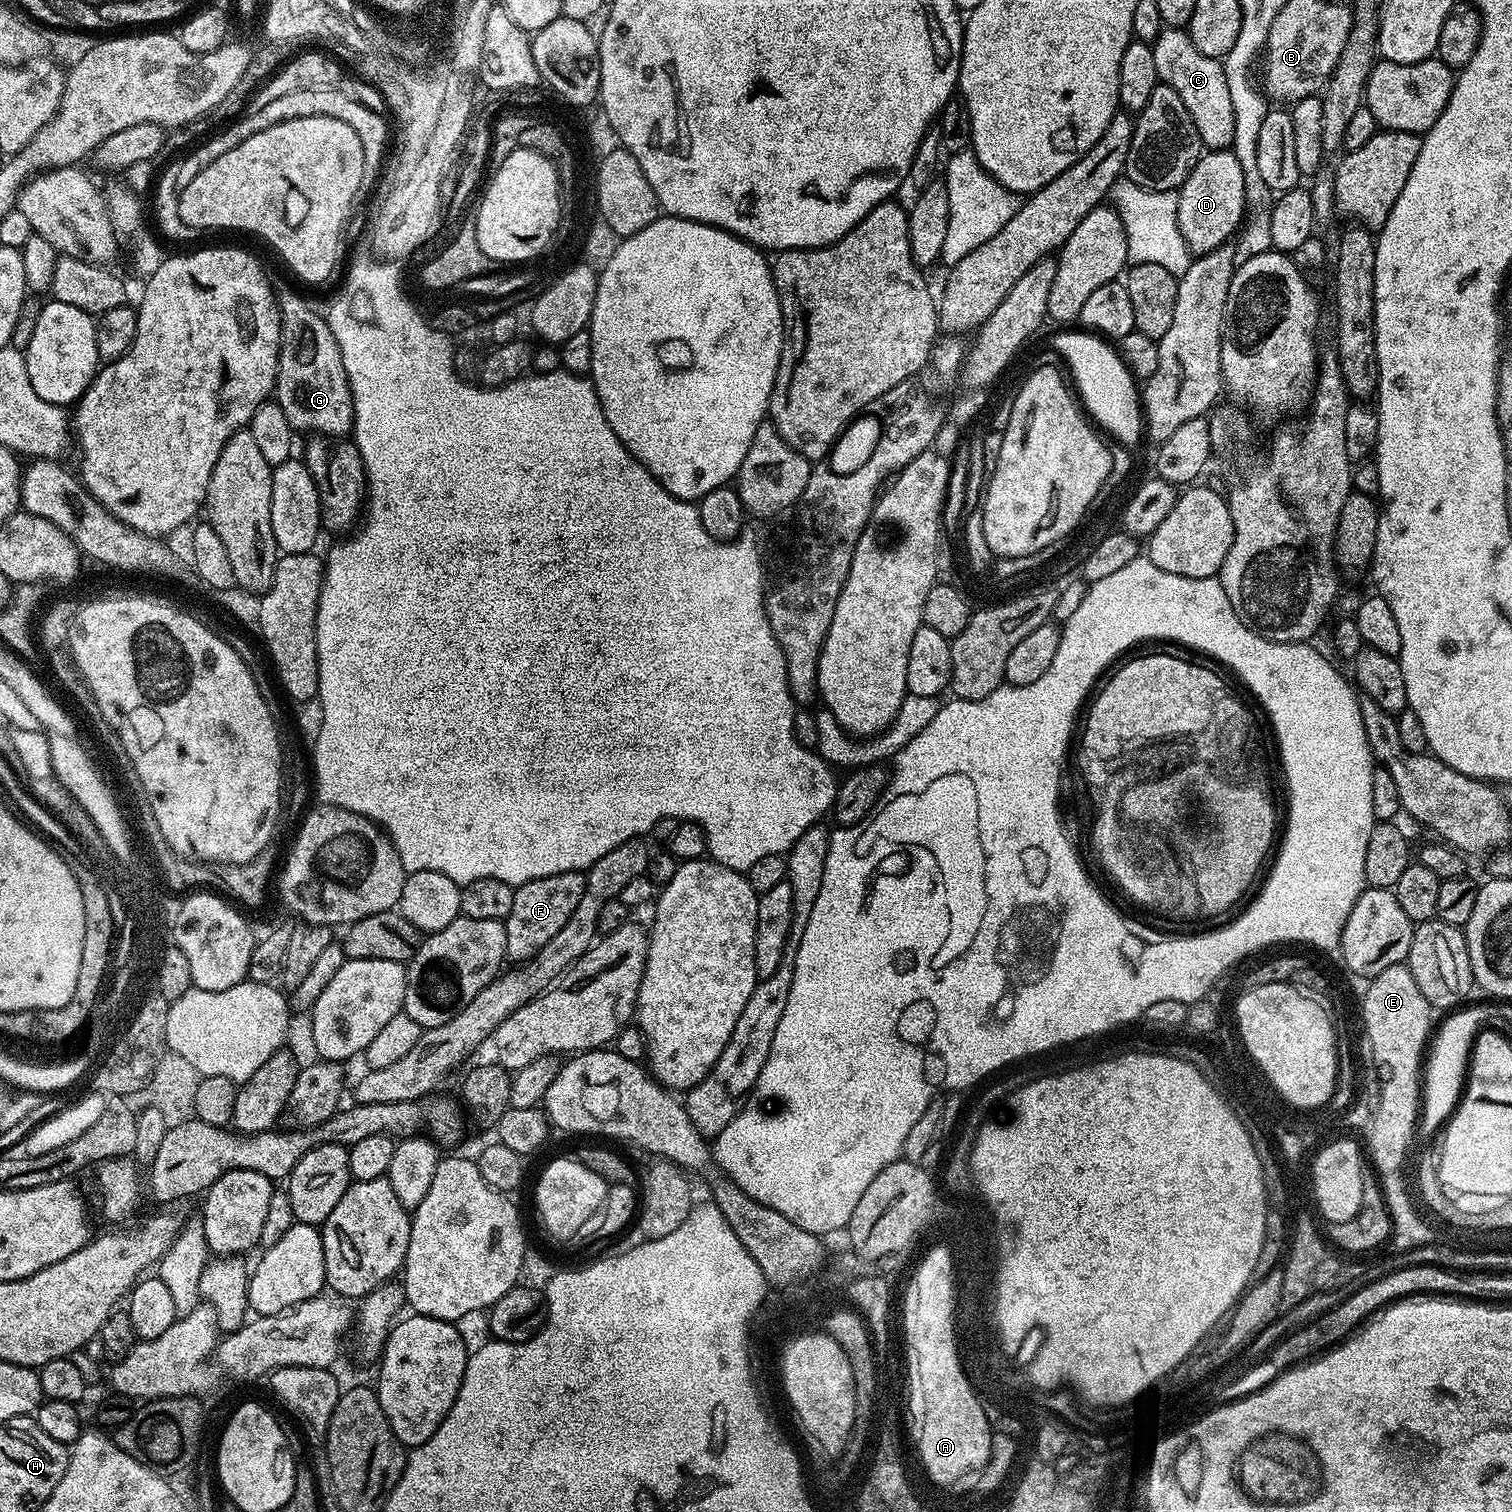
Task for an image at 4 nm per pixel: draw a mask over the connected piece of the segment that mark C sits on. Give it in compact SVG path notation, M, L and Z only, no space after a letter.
M1164 28L1160 37L1151 43L1154 54L1154 66L1158 70L1158 81L1171 86L1182 98L1186 110L1190 110L1190 118L1194 118L1194 126L1200 135L1201 145L1208 150L1228 150L1233 147L1235 138L1236 118L1234 116L1234 102L1230 102L1230 86L1226 86L1226 70L1220 60L1210 58L1194 46L1187 31L1182 28Z

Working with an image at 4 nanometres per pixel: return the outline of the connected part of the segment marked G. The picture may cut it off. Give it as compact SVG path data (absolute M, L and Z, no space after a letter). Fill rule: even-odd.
M280 292L280 369L276 371L275 403L297 433L312 432L316 438L344 438L353 431L352 391L346 370L340 367L338 342L327 319L320 316L296 292Z

